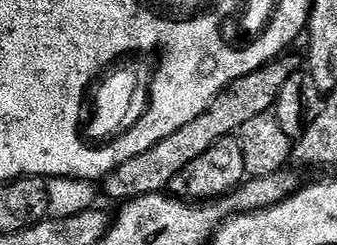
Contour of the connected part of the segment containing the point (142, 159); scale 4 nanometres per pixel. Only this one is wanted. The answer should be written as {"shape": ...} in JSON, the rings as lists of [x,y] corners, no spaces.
{"shape":[[[281,55],[274,61],[263,65],[258,71],[250,71],[250,75],[242,75],[242,79],[234,79],[221,91],[217,97],[198,115],[198,119],[190,119],[186,127],[178,127],[174,135],[166,135],[150,151],[142,151],[142,155],[134,155],[134,159],[126,159],[114,171],[110,171],[102,182],[102,193],[115,203],[132,201],[142,195],[154,195],[167,190],[170,179],[178,175],[178,171],[185,169],[198,155],[202,155],[218,139],[231,137],[239,134],[242,123],[247,123],[250,119],[255,119],[263,113],[273,112],[276,108],[276,96],[282,91],[282,86],[286,84],[286,79],[290,75],[301,72],[302,61],[296,57]]]}

